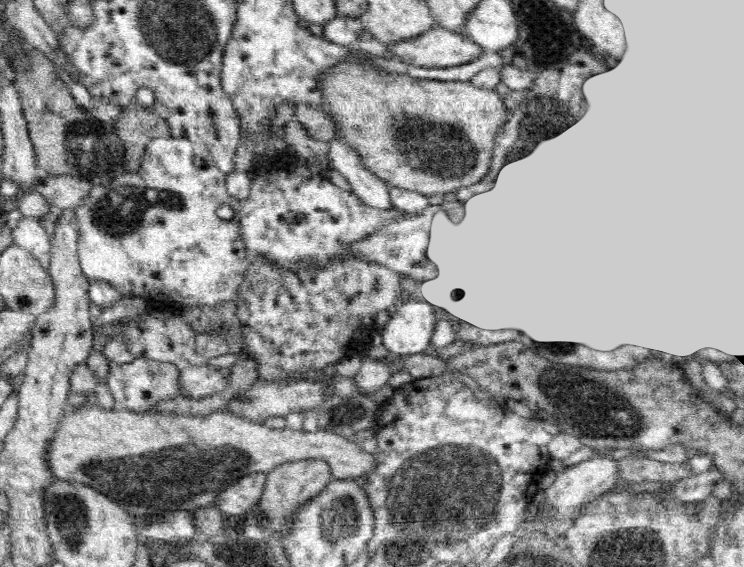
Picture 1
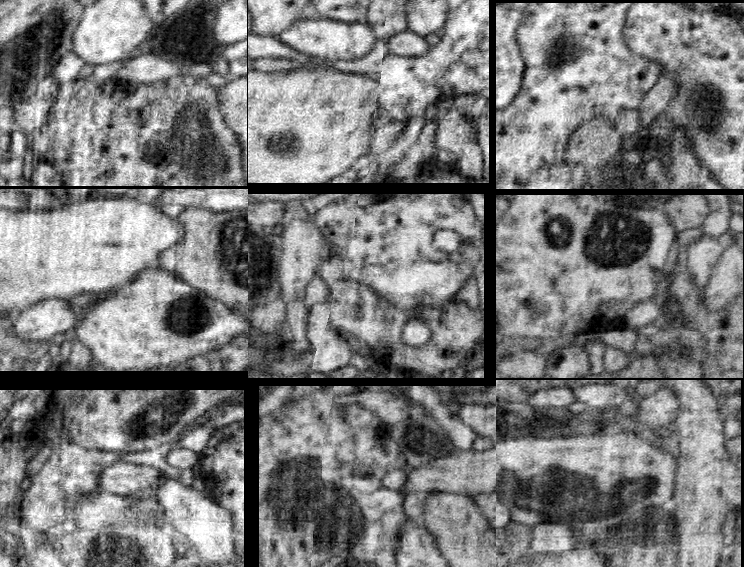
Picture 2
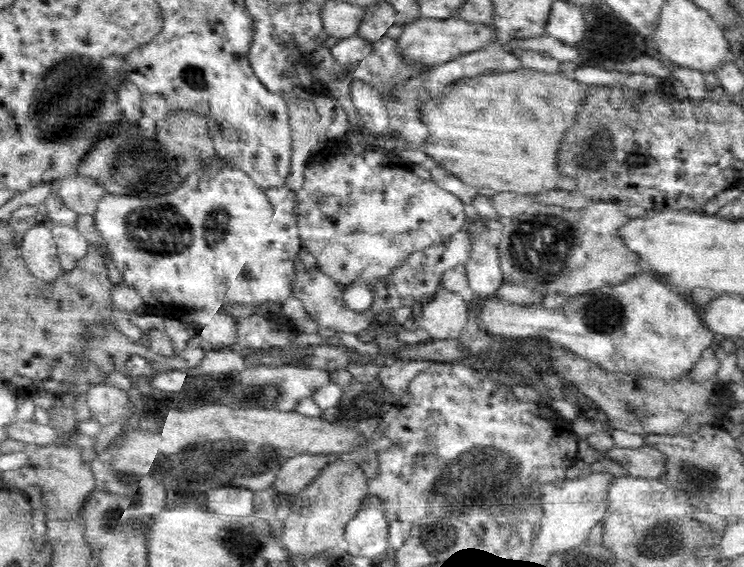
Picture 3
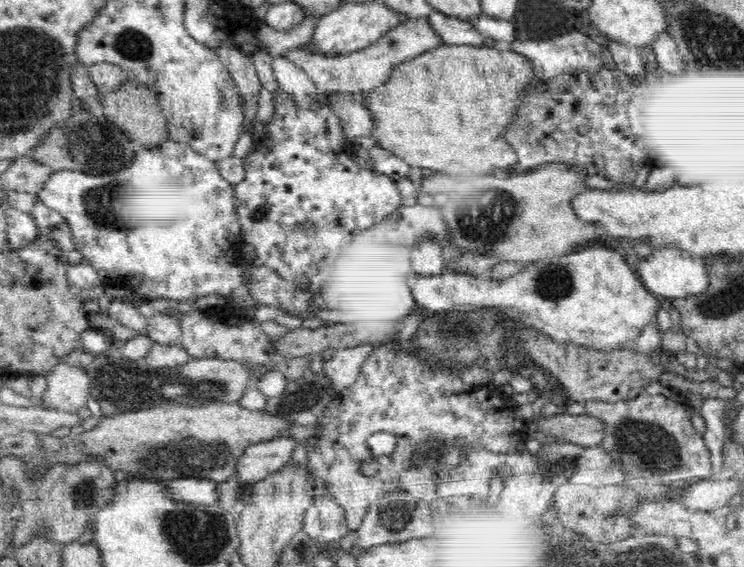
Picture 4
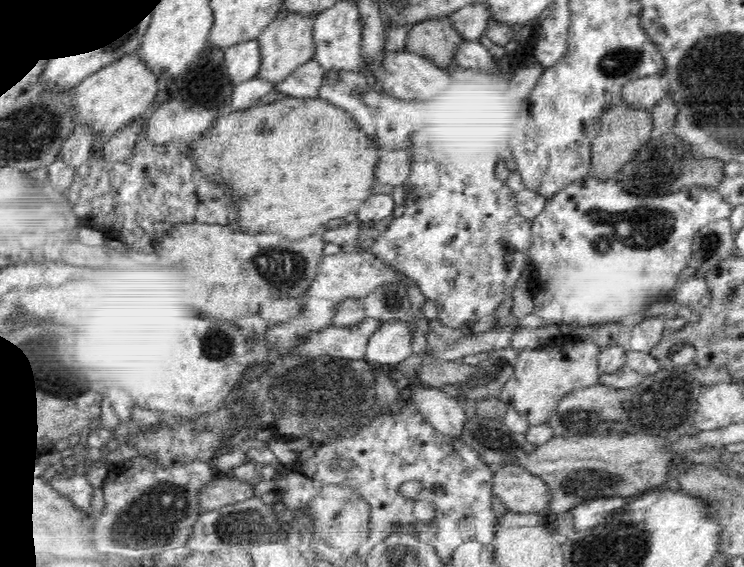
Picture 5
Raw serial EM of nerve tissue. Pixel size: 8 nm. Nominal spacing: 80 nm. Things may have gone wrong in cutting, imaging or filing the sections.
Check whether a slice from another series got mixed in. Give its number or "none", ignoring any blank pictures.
none

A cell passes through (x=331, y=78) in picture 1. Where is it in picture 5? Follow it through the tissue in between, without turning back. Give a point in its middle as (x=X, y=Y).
(x=295, y=163)

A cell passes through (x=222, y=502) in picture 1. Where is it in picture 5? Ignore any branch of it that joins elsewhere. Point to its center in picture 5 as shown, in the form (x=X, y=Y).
(x=522, y=493)

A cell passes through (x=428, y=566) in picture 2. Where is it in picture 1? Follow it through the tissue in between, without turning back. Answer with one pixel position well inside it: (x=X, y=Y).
(x=331, y=531)

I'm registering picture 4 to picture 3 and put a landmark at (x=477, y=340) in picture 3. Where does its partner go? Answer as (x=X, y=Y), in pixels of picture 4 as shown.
(x=423, y=317)

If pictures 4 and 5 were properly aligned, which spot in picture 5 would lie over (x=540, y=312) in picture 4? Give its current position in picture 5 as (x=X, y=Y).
(x=239, y=371)

